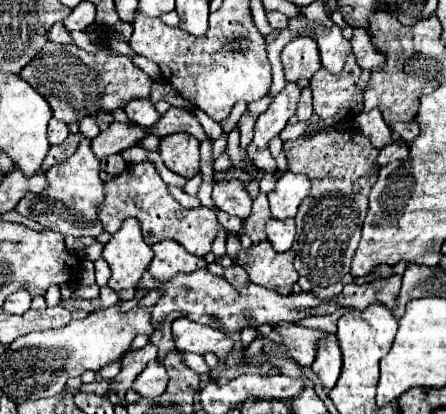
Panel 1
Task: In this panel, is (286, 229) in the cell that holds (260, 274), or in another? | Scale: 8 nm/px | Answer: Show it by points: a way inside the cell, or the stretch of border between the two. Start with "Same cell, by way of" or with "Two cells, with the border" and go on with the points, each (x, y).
Two cells, with the border (266, 239), (271, 243), (271, 246), (277, 252), (288, 252), (292, 249)

